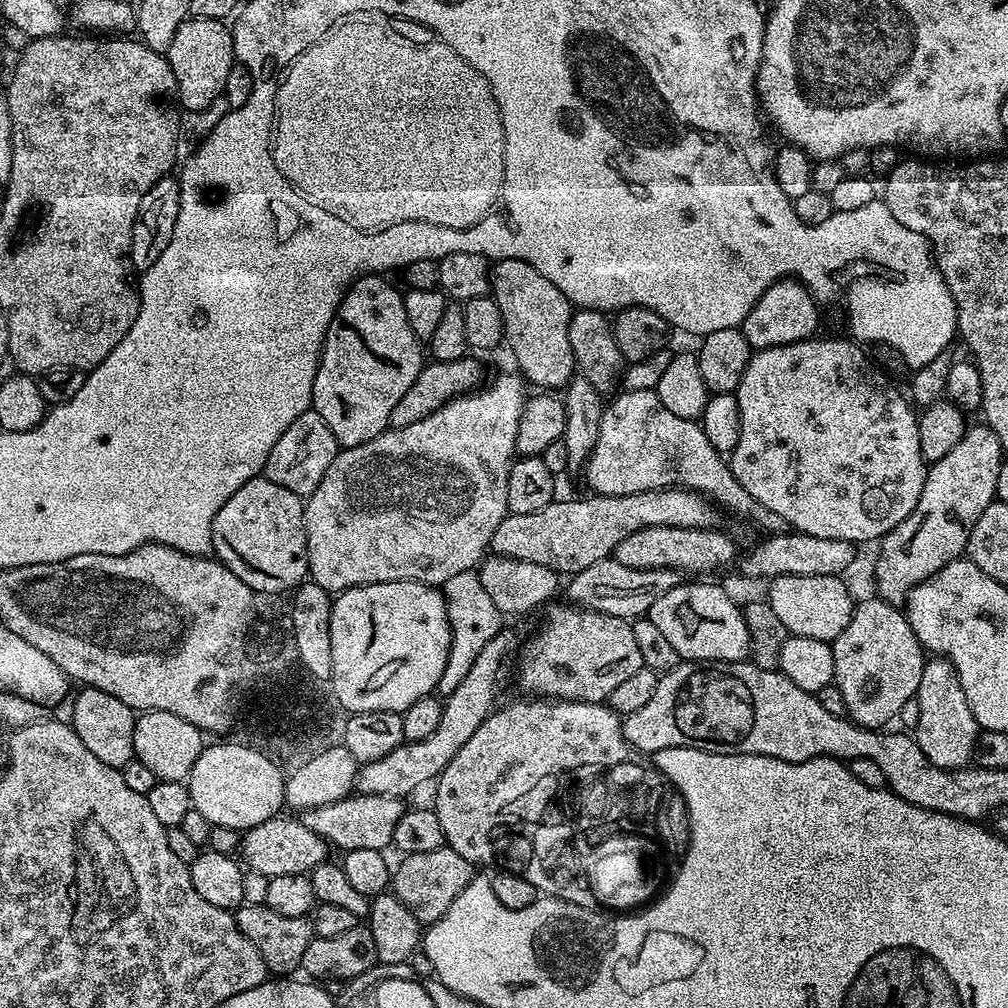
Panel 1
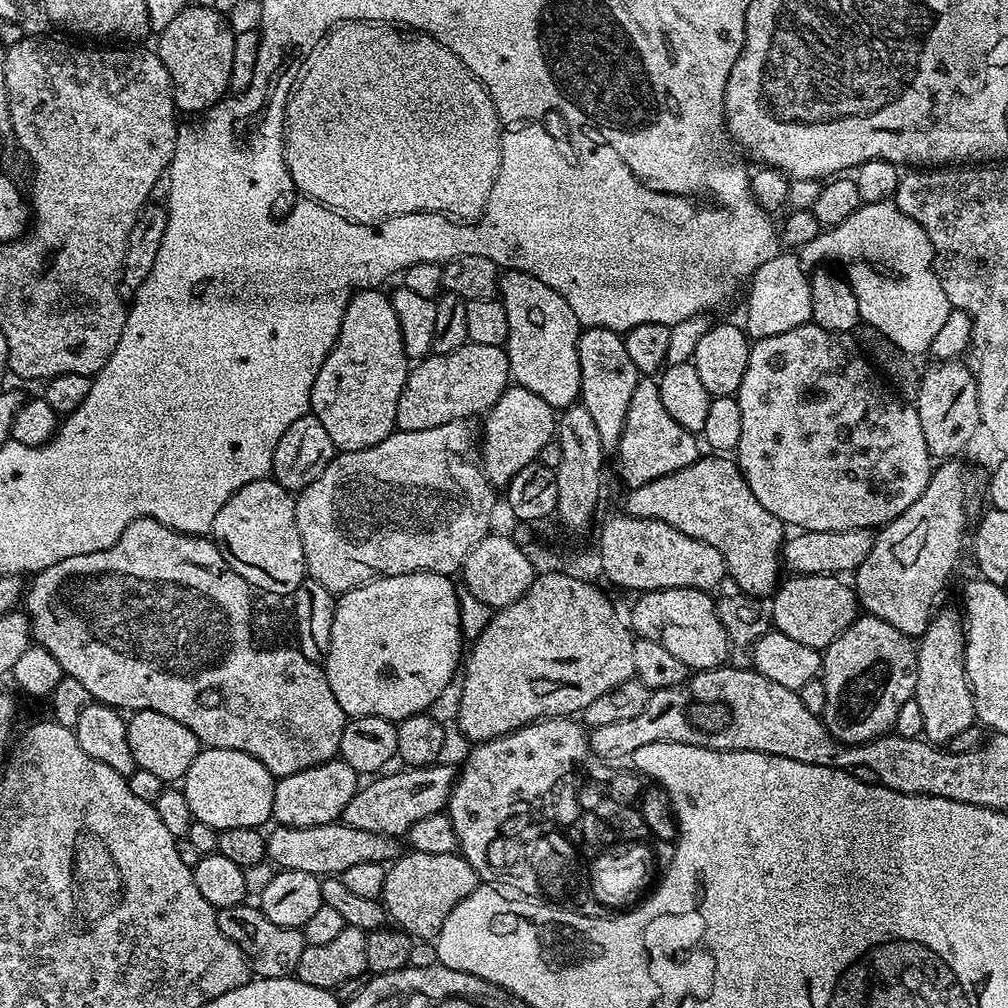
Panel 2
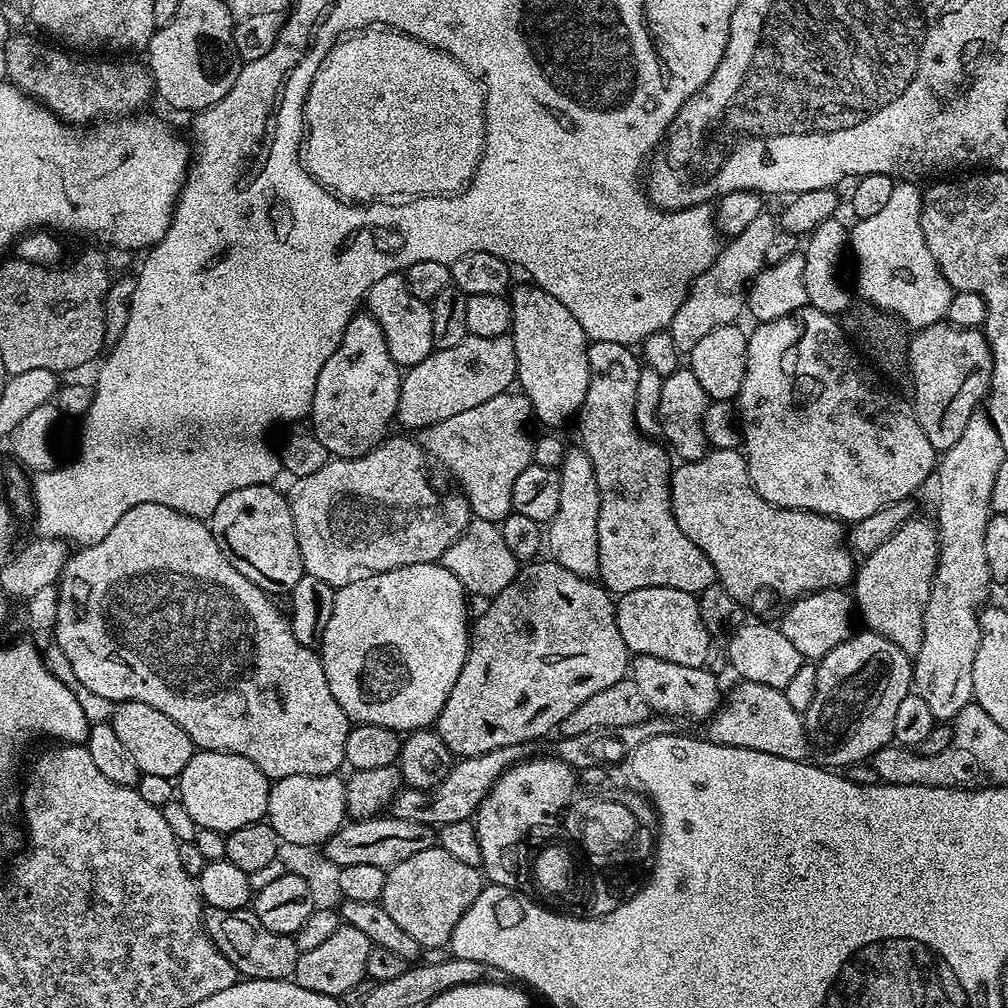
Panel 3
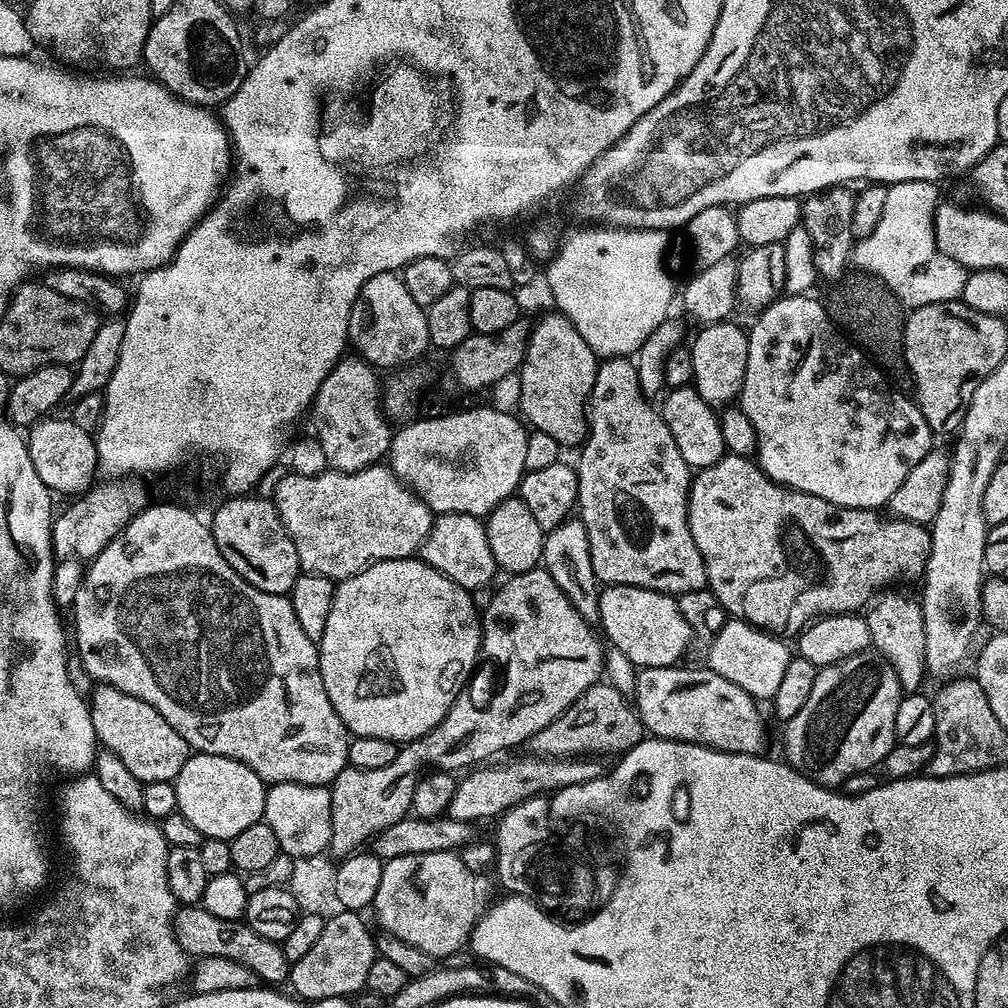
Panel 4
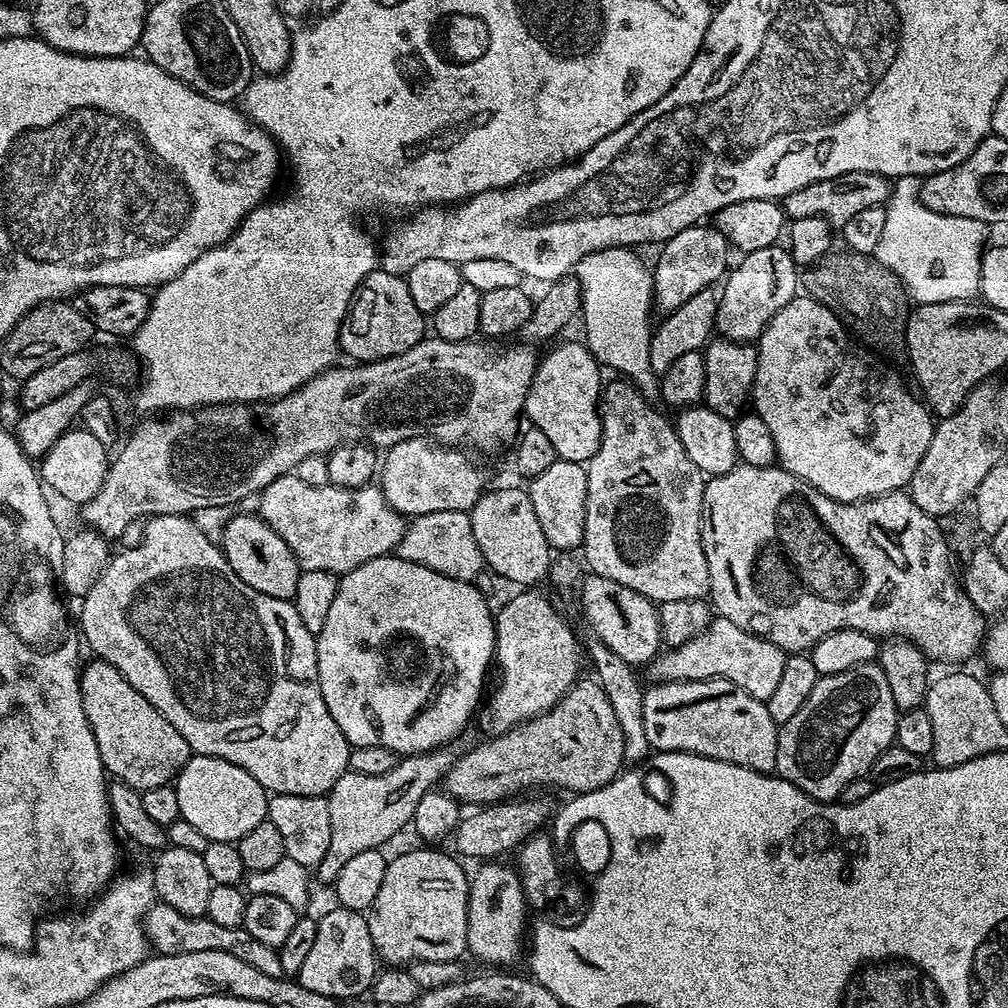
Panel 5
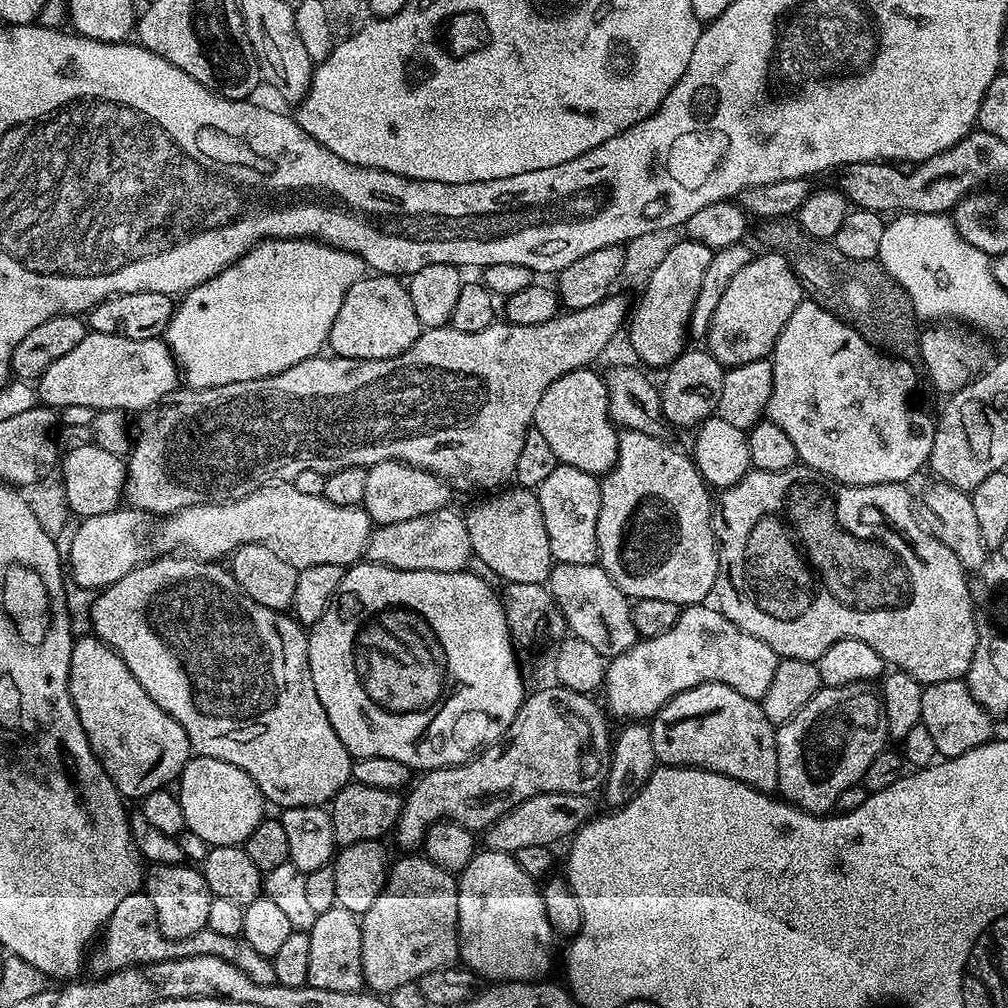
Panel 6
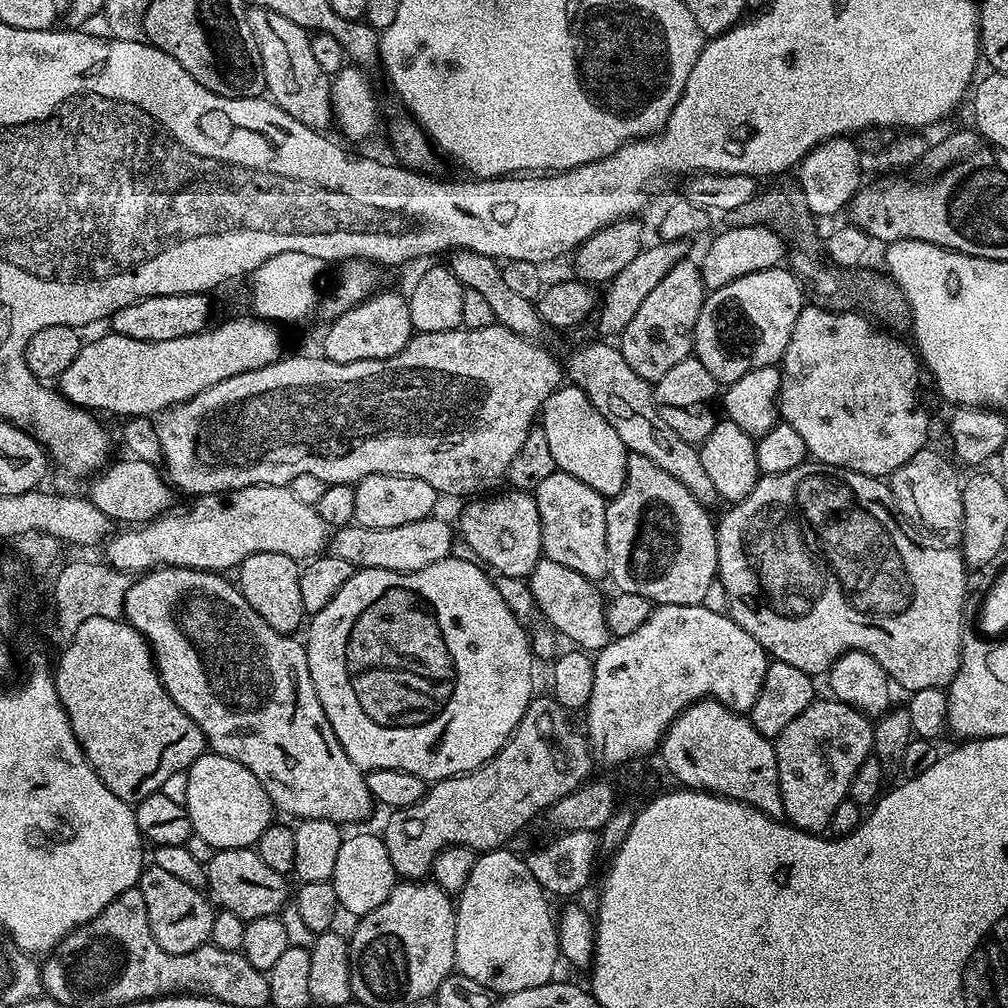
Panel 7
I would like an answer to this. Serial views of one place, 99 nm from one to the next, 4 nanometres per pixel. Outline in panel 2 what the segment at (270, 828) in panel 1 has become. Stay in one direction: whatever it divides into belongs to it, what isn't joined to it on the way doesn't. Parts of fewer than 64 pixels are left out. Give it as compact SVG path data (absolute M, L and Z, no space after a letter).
M337 822L335 824L323 824L322 826L306 826L305 828L273 827L273 832L267 833L268 842L267 859L280 870L302 870L306 874L314 874L321 878L339 874L350 870L350 866L361 862L378 862L387 865L397 859L402 852L402 844L397 837L386 834L370 834L370 830L354 830L354 826Z

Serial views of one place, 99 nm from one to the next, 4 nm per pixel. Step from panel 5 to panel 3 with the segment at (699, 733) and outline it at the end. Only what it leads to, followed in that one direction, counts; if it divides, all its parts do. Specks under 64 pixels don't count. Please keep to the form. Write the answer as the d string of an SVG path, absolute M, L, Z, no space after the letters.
M633 655L630 660L630 678L638 686L642 698L646 698L649 709L664 718L681 716L684 720L701 720L704 722L716 713L716 709L722 703L722 688L720 692L719 682L708 671L707 667L678 666L678 662L666 662L666 658Z

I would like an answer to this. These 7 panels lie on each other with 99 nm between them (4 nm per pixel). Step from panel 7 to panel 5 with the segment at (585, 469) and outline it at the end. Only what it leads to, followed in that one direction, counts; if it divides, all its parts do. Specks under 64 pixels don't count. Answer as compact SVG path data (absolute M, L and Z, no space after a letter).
M583 343L560 344L552 348L548 353L539 357L536 365L536 376L532 379L532 385L528 391L528 397L524 403L523 415L530 419L531 427L542 430L550 443L554 445L557 457L561 460L578 462L587 465L594 454L598 454L598 446L602 442L602 422L600 421L600 398L602 395L602 365L593 358L591 352Z

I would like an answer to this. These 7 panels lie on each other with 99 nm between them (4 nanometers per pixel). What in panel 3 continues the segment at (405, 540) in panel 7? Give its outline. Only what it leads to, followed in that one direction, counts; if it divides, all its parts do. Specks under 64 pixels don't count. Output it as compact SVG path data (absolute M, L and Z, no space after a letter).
M475 518L468 521L464 533L444 551L442 563L458 582L462 582L465 593L488 597L497 596L513 584L518 571L517 558L503 540L501 529L493 521Z

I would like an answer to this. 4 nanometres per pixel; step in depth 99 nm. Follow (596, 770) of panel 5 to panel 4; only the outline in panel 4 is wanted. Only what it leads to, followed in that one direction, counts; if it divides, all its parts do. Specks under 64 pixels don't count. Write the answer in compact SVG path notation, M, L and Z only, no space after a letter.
M607 682L590 686L546 730L538 730L530 741L530 748L538 756L600 756L604 752L623 754L645 739L646 729L633 701Z

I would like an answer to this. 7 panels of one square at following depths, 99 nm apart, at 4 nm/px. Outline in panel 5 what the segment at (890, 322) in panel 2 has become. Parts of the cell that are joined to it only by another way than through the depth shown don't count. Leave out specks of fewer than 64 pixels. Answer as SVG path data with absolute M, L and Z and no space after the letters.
M902 176L893 183L886 205L886 226L874 259L903 282L905 292L917 305L971 301L980 294L982 225L974 218L947 216L927 208L920 200L921 183L918 176Z

